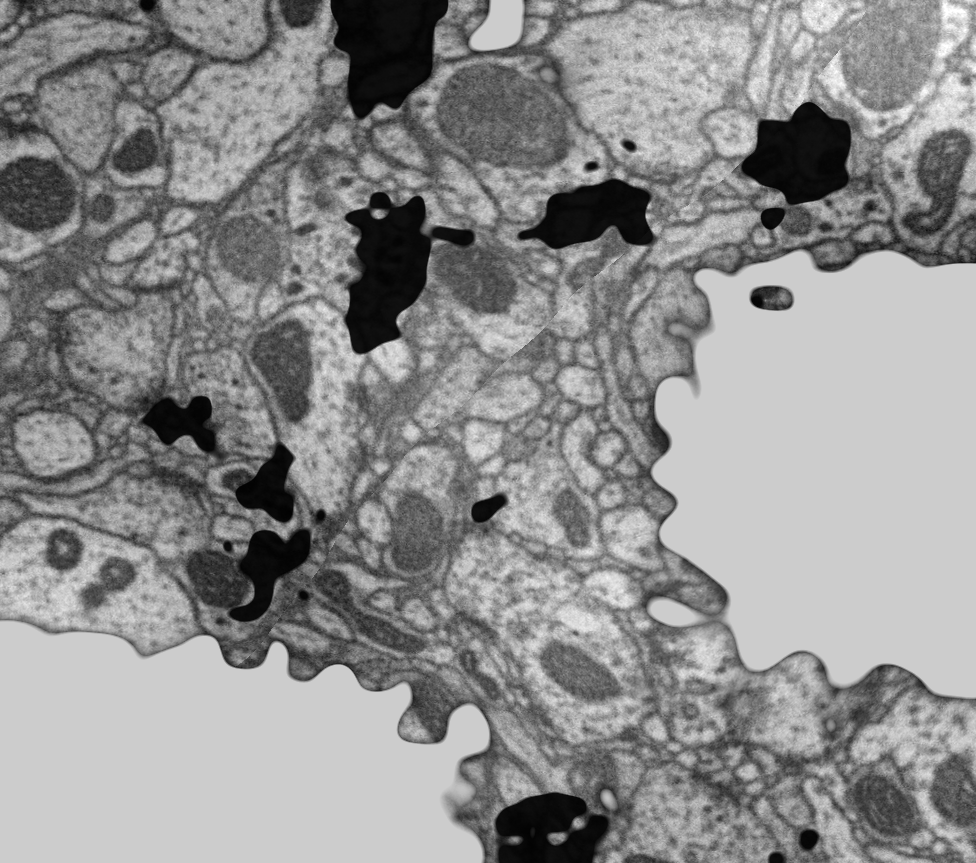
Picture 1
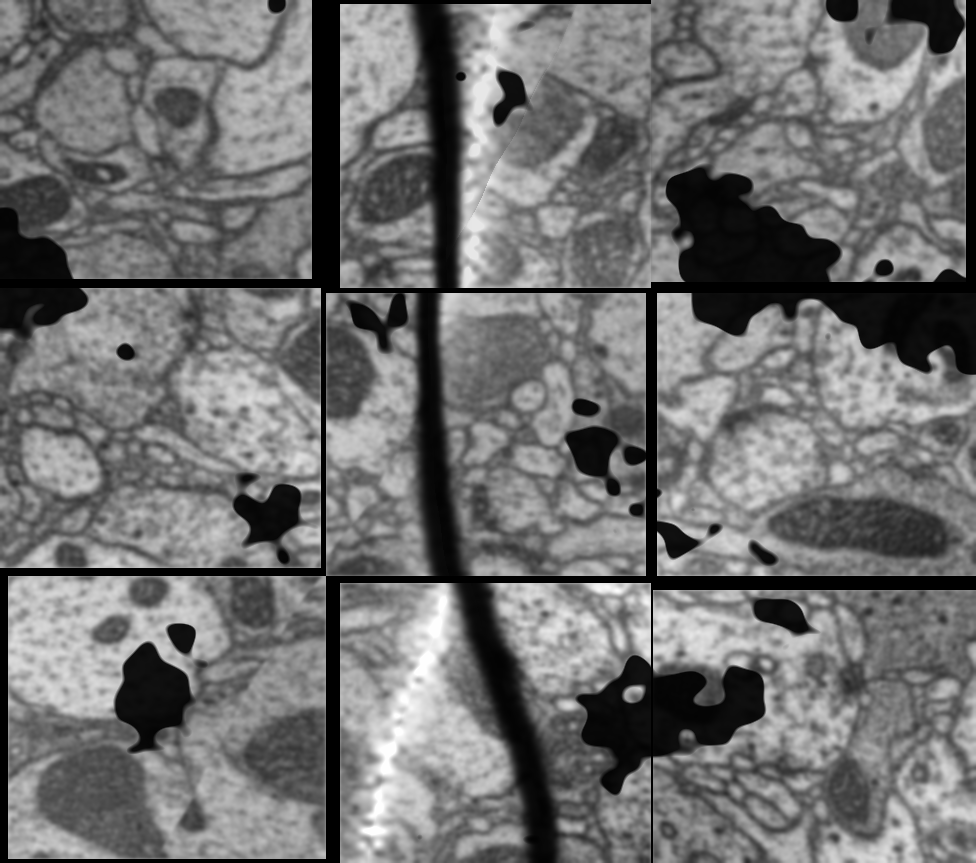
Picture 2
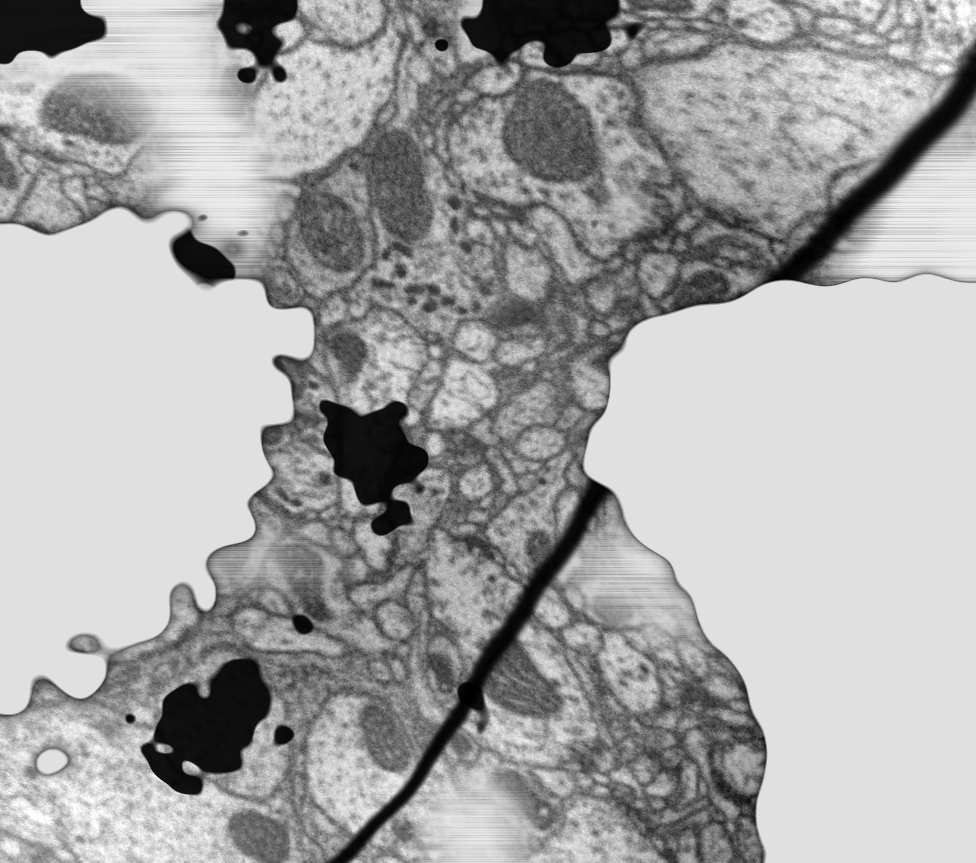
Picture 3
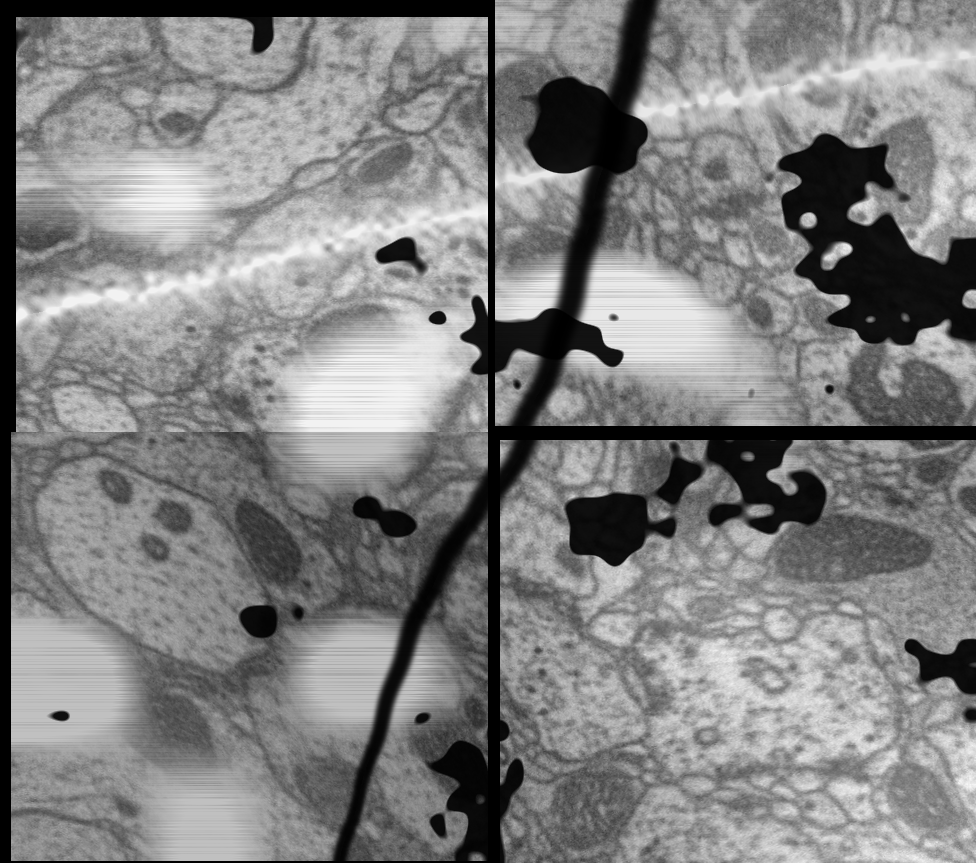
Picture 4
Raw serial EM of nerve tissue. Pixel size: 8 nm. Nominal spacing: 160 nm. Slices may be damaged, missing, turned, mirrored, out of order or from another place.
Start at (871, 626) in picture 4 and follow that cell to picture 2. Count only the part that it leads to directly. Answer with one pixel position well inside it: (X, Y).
(852, 632)

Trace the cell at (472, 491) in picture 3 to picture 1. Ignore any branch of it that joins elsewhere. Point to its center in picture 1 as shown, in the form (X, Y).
(480, 441)

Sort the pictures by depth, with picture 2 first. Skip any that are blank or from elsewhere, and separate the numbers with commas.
2, 4, 1, 3

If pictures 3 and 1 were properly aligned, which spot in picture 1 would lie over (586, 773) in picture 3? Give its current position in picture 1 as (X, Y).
(655, 749)

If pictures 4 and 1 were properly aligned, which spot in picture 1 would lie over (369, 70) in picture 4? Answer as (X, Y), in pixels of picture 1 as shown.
(314, 40)

